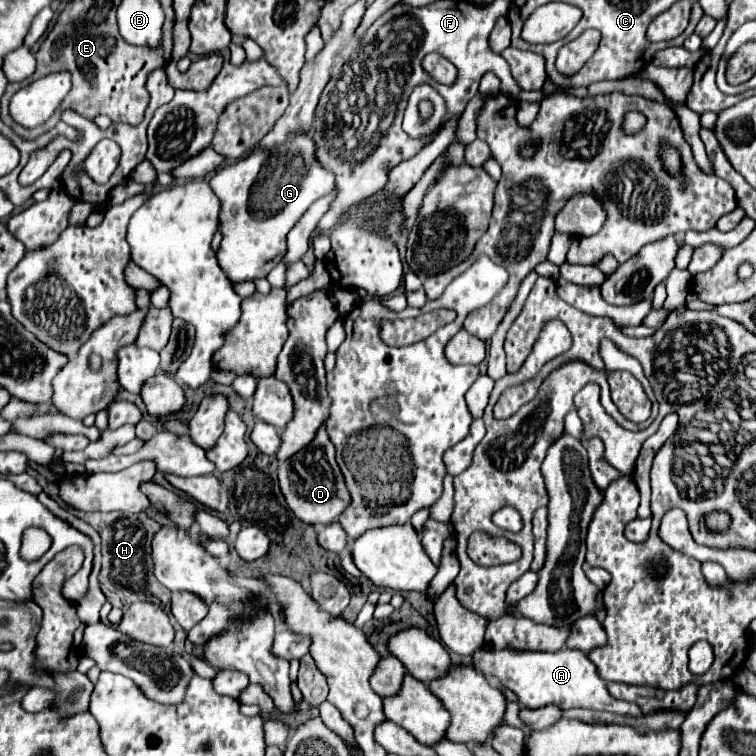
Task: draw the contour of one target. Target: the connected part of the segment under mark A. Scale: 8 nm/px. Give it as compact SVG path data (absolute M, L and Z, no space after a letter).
M487 646L479 648L475 654L479 660L479 670L485 676L497 676L499 682L519 696L519 704L525 708L543 708L543 706L561 706L561 710L569 708L589 708L589 710L607 710L613 714L633 716L643 714L639 706L629 702L619 702L611 698L607 692L607 684L599 678L599 672L589 662L587 654L581 650L563 648L559 652L515 652L515 650L491 650Z

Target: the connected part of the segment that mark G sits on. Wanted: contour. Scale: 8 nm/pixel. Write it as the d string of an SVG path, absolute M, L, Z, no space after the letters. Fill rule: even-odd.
M295 132L279 146L271 146L271 148L257 146L239 162L223 166L213 174L209 186L221 202L219 232L223 234L223 240L217 252L217 260L219 265L224 264L221 269L229 280L241 282L241 280L265 278L269 274L267 266L275 266L283 260L287 252L289 230L297 224L297 220L315 200L331 194L335 180L333 174L325 170L325 166L321 166L319 158L315 158L315 142L311 138L311 132Z

